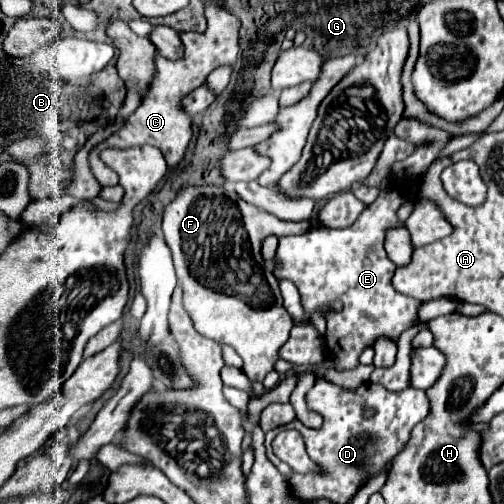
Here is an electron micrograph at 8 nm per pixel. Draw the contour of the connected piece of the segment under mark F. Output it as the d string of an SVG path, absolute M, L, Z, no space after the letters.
M201 184L201 186L185 186L179 188L175 198L163 208L163 234L165 242L173 252L173 264L183 288L183 306L191 316L193 328L219 344L229 344L235 352L243 358L243 372L253 382L263 382L265 374L273 370L273 362L277 360L277 350L287 342L289 330L293 326L291 316L283 308L283 300L279 294L277 278L267 270L265 260L261 256L261 240L265 238L263 232L293 232L303 234L311 228L309 222L285 222L275 218L273 214L247 204L241 200L231 188L217 186L217 184Z

